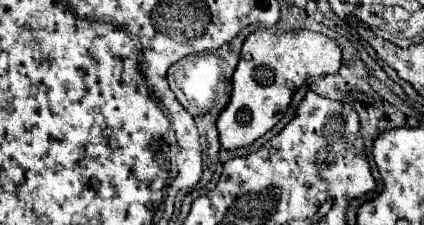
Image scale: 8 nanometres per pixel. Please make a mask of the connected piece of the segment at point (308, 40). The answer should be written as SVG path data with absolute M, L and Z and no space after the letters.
M258 29L254 33L248 35L248 39L242 45L242 53L240 53L240 61L238 67L232 75L232 95L228 105L224 107L224 111L218 115L218 135L220 135L220 145L224 149L238 149L238 147L246 147L252 141L260 139L266 131L270 131L280 117L284 115L284 111L288 109L294 91L308 79L308 77L320 77L320 75L330 75L330 73L338 73L342 65L342 51L336 45L334 39L314 33L314 31L278 31L278 29Z

